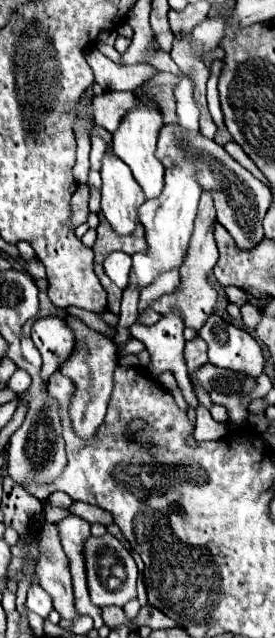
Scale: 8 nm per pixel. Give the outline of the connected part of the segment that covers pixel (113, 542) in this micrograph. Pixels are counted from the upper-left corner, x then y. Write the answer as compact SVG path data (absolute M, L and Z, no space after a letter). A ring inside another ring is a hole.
M106 533L102 537L88 537L88 541L84 543L84 561L86 561L86 575L88 575L88 591L94 605L124 607L130 599L136 597L138 567L132 555L112 533Z

